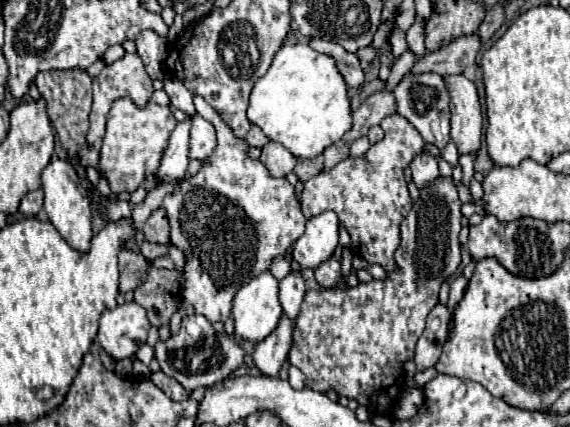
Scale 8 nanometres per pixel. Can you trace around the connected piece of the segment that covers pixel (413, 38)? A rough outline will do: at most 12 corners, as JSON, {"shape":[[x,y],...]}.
{"shape":[[417,16],[407,30],[409,50],[417,58],[425,54],[423,18]]}

